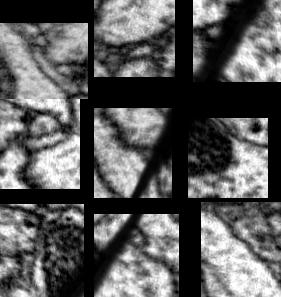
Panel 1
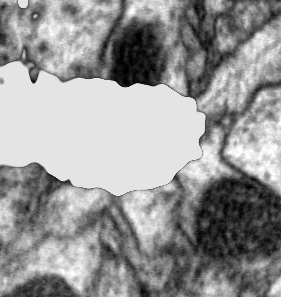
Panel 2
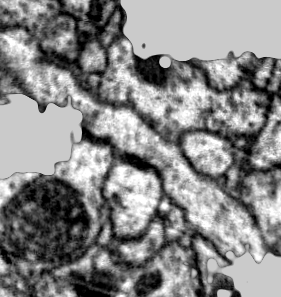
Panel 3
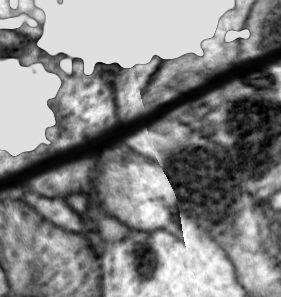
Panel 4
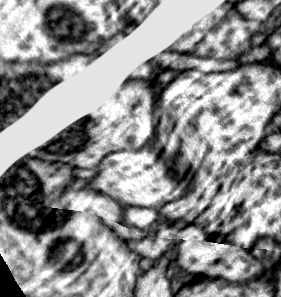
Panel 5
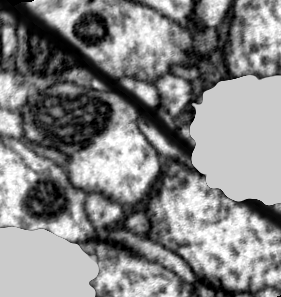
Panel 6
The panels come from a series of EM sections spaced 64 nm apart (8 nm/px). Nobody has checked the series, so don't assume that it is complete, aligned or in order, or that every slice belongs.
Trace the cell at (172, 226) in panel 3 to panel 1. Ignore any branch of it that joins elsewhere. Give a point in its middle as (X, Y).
(43, 123)

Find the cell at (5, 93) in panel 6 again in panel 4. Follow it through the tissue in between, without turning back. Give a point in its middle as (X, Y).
(250, 229)

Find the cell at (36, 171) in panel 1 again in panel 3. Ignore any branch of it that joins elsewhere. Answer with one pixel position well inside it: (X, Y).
(134, 192)

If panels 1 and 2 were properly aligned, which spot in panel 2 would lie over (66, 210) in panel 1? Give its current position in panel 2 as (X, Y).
(183, 229)

